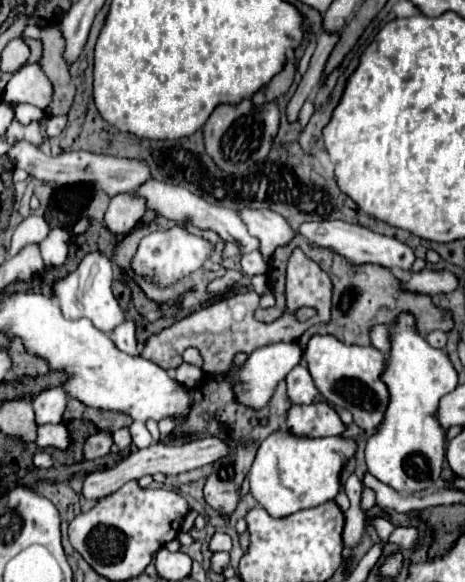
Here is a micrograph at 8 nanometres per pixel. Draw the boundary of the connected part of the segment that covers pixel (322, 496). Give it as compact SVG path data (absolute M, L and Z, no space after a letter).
M280 428L272 432L256 452L256 458L248 472L250 494L274 518L290 516L298 510L320 506L336 498L340 490L340 470L346 458L354 456L354 450L354 440L342 436L310 438L296 436L286 428Z

